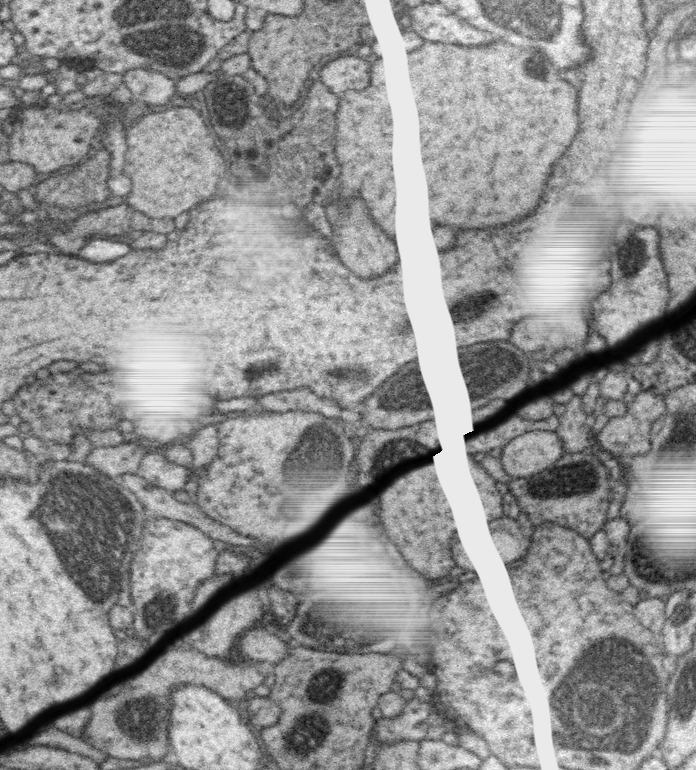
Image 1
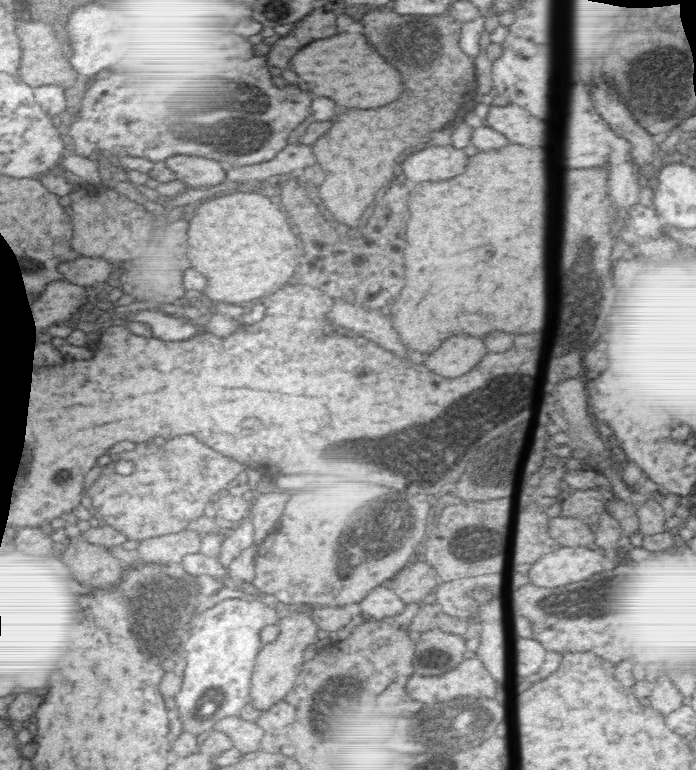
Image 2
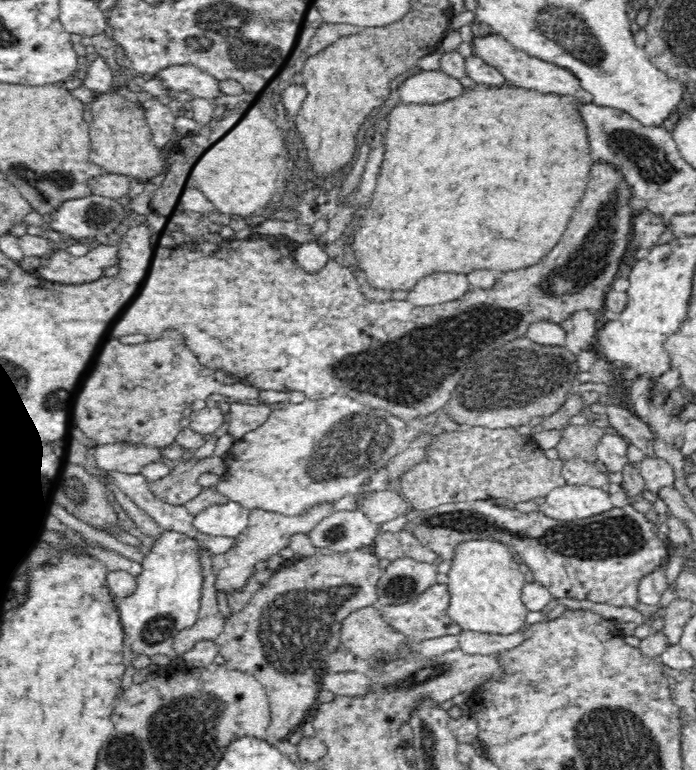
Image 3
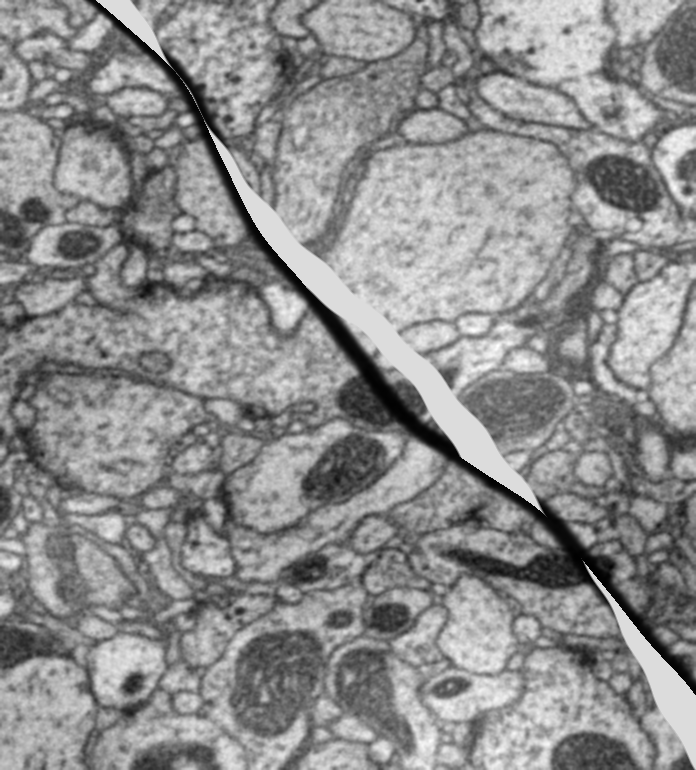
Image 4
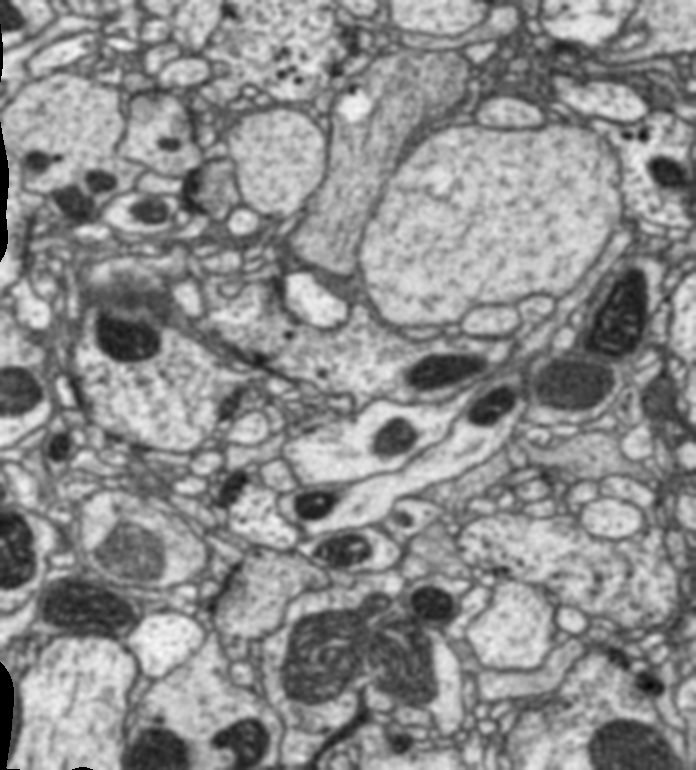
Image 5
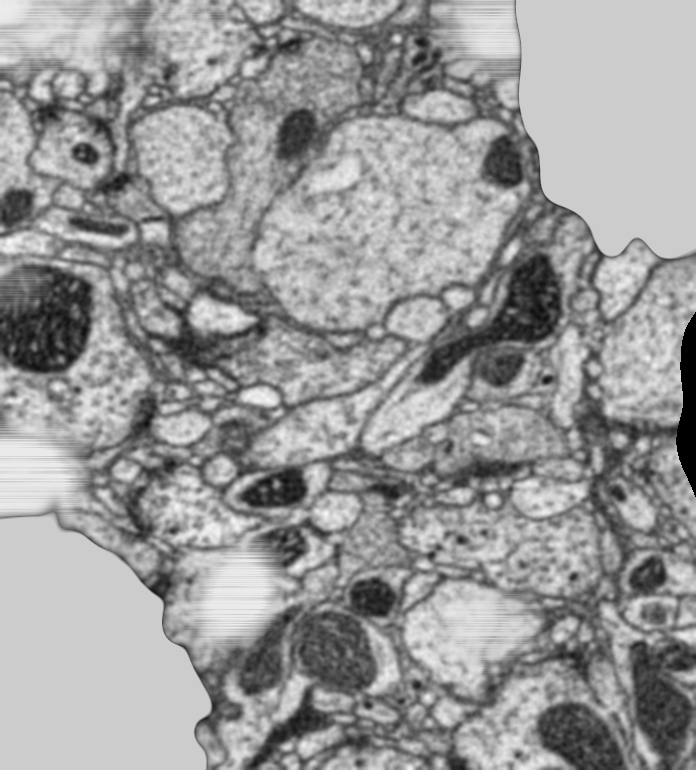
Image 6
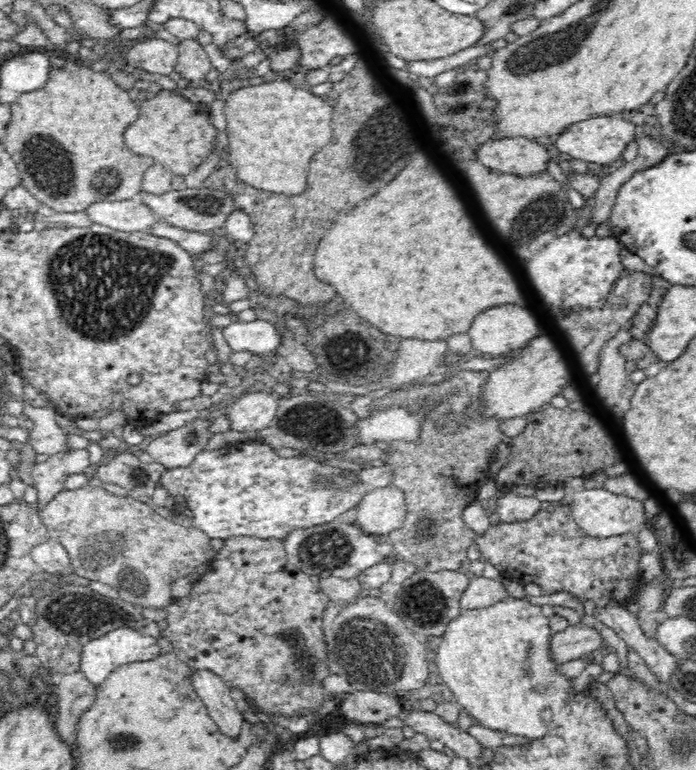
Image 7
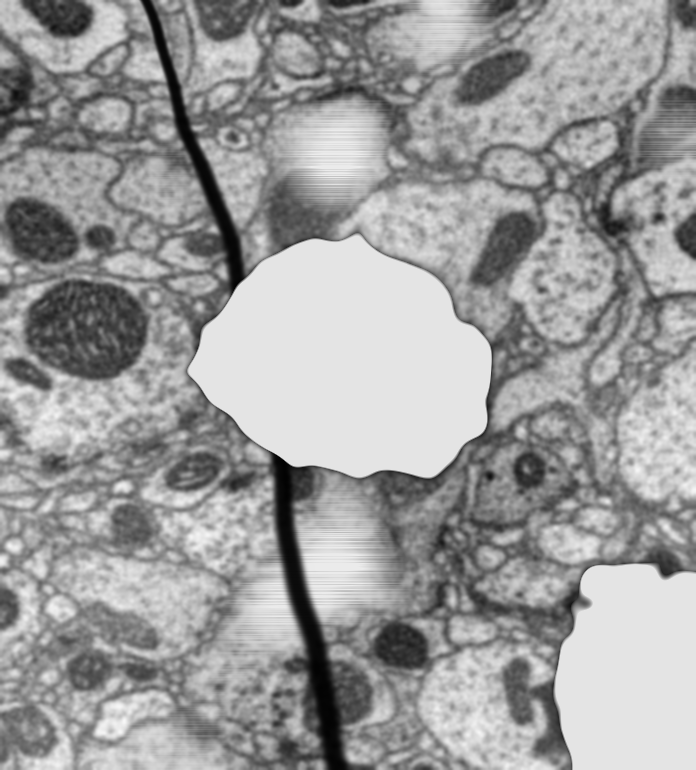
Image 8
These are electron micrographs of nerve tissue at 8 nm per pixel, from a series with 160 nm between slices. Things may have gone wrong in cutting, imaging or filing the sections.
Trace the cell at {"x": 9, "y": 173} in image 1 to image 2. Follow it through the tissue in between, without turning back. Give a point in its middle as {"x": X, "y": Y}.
{"x": 88, "y": 270}

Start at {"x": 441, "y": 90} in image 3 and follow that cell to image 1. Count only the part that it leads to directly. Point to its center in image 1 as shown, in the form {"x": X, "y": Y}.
{"x": 350, "y": 72}

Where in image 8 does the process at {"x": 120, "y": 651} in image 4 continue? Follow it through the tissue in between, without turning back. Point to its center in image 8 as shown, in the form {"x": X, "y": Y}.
{"x": 118, "y": 717}

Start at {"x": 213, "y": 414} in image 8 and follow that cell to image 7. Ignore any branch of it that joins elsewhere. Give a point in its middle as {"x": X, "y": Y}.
{"x": 259, "y": 338}

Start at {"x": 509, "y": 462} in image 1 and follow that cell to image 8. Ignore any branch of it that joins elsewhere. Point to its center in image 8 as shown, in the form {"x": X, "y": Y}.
{"x": 564, "y": 543}

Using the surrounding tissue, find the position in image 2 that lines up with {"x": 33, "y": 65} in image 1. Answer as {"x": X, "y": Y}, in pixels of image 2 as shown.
{"x": 85, "y": 154}

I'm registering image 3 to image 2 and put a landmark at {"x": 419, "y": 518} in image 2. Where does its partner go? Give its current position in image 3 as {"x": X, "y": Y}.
{"x": 389, "y": 441}

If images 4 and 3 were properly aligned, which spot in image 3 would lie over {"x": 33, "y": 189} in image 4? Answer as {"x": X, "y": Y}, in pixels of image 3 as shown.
{"x": 71, "y": 161}

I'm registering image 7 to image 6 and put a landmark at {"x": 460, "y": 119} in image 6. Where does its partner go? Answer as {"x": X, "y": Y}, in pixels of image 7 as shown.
{"x": 511, "y": 159}

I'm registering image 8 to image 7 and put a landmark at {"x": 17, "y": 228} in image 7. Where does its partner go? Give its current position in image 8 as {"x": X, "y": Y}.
{"x": 2, "y": 283}

